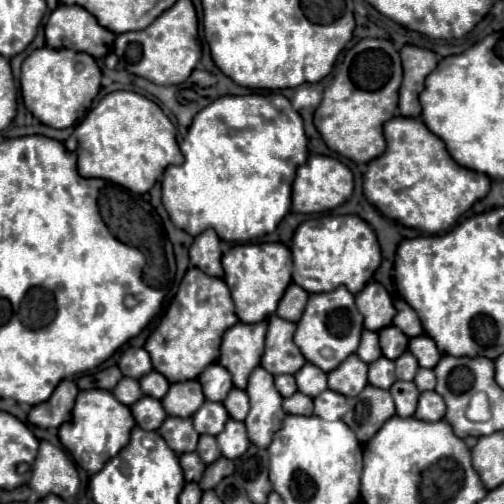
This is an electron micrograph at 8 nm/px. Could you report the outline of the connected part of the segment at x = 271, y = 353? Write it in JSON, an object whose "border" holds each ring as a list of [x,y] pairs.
{"border":[[[271,315],[267,321],[267,341],[265,353],[261,357],[261,367],[271,375],[295,375],[307,361],[303,359],[299,347],[293,343],[297,325]]]}

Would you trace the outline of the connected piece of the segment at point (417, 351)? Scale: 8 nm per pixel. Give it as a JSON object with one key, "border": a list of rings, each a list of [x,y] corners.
{"border":[[[419,335],[419,337],[411,339],[409,341],[409,351],[417,357],[419,365],[427,367],[427,369],[433,369],[441,359],[441,351],[435,347],[435,341],[427,335]]]}

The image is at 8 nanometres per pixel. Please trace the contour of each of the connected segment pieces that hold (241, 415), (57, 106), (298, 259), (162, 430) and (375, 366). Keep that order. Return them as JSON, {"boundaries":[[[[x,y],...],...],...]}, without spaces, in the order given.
{"boundaries":[[[[231,389],[231,395],[227,395],[227,399],[223,401],[227,413],[231,419],[235,421],[245,421],[247,413],[249,413],[249,397],[245,391],[241,389]]],[[[35,49],[21,67],[21,95],[25,107],[45,125],[55,129],[67,129],[79,123],[93,105],[93,99],[99,93],[101,69],[95,59],[81,51],[69,49]]],[[[321,215],[299,225],[293,237],[293,283],[307,293],[333,291],[345,285],[353,295],[373,277],[381,263],[381,251],[373,229],[357,215]]],[[[167,417],[163,421],[163,427],[159,427],[159,435],[177,455],[195,451],[199,439],[199,433],[195,431],[191,419],[179,419],[179,417]]],[[[379,357],[369,365],[369,383],[379,389],[389,389],[395,383],[395,363],[387,357]]]]}

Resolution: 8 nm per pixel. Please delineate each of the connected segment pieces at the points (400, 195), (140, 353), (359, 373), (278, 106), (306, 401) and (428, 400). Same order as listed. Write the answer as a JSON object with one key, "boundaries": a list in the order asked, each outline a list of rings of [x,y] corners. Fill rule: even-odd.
{"boundaries":[[[[393,117],[391,121],[387,121],[383,125],[383,135],[387,141],[387,149],[379,159],[373,159],[369,163],[369,171],[365,175],[365,183],[363,183],[363,193],[369,199],[369,203],[373,203],[387,219],[399,221],[405,227],[411,229],[419,229],[425,233],[445,233],[449,231],[457,219],[471,209],[471,205],[475,201],[481,201],[487,191],[489,191],[489,177],[471,169],[465,169],[461,165],[457,165],[447,149],[443,147],[443,141],[433,135],[431,131],[427,131],[425,123],[421,119],[407,119],[407,117]]],[[[129,347],[121,359],[119,359],[119,369],[125,377],[133,377],[133,379],[141,379],[143,375],[147,375],[153,367],[151,367],[151,359],[147,355],[145,349],[133,349]]],[[[357,355],[347,357],[335,371],[329,373],[329,389],[345,397],[355,397],[367,385],[367,363]]],[[[281,93],[243,97],[225,95],[195,115],[189,133],[181,143],[181,153],[185,161],[167,167],[161,183],[163,205],[173,225],[193,237],[203,233],[205,227],[213,227],[219,239],[237,243],[273,233],[279,221],[289,213],[295,171],[307,161],[307,137],[301,115]]],[[[297,391],[295,395],[283,399],[283,409],[289,415],[313,415],[313,399]]],[[[423,391],[419,395],[419,405],[415,411],[415,417],[421,421],[441,421],[445,415],[445,403],[443,399],[439,399],[439,395],[435,395],[435,391]]]]}

